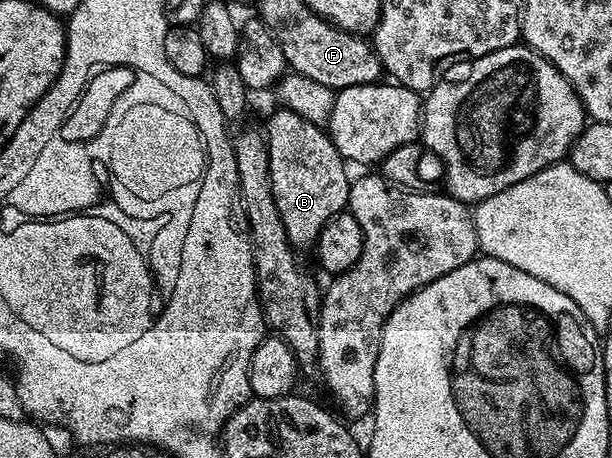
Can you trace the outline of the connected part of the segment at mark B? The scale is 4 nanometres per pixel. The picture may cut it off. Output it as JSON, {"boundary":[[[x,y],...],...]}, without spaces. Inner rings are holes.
{"boundary":[[[283,106],[264,126],[264,137],[268,144],[272,196],[276,196],[276,208],[280,208],[284,232],[288,232],[295,251],[309,251],[330,217],[347,209],[352,181],[351,175],[346,175],[347,163],[321,125],[304,120]]]}

